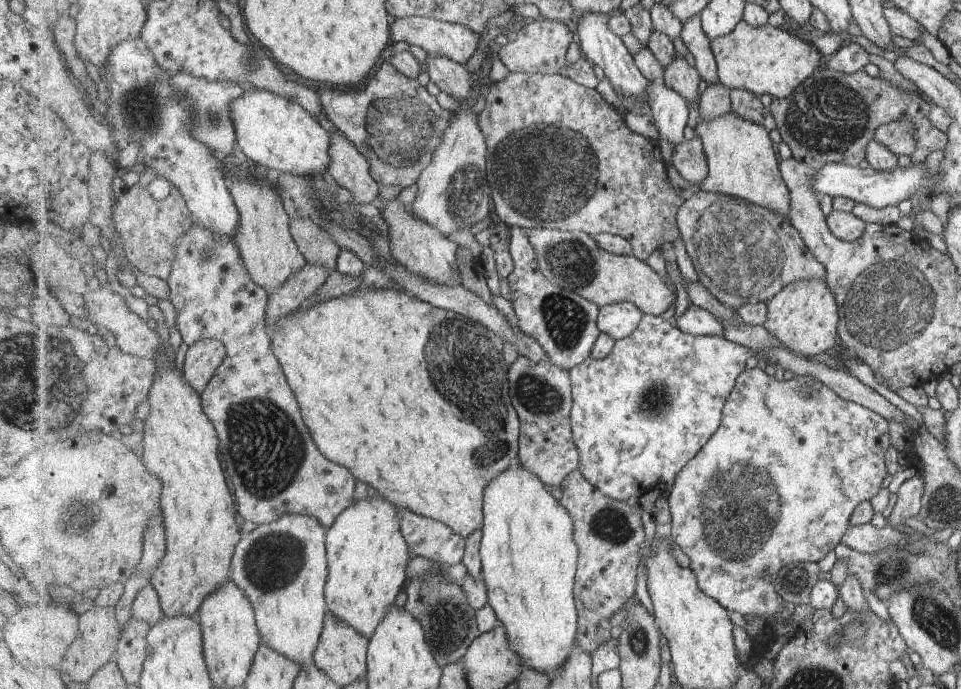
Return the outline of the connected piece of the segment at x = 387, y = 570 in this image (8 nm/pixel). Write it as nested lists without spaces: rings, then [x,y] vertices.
[[[372,496],[355,500],[335,519],[326,531],[326,551],[328,552],[328,584],[326,599],[328,610],[341,620],[365,633],[370,639],[379,623],[387,616],[389,607],[403,590],[408,577],[408,566],[413,556],[401,528],[397,508],[383,496]]]

